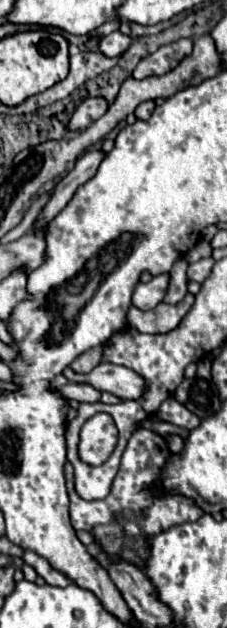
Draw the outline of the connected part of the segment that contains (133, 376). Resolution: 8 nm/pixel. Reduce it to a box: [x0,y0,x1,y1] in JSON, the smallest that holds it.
[63,362,147,400]

